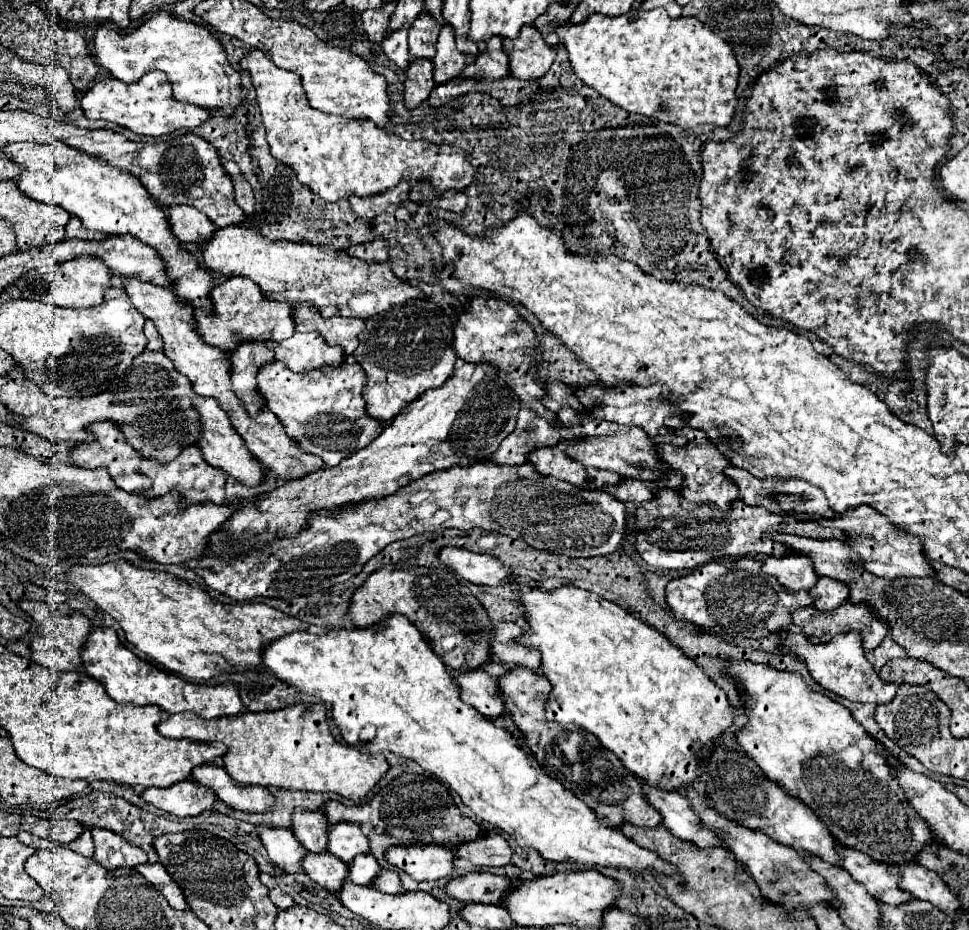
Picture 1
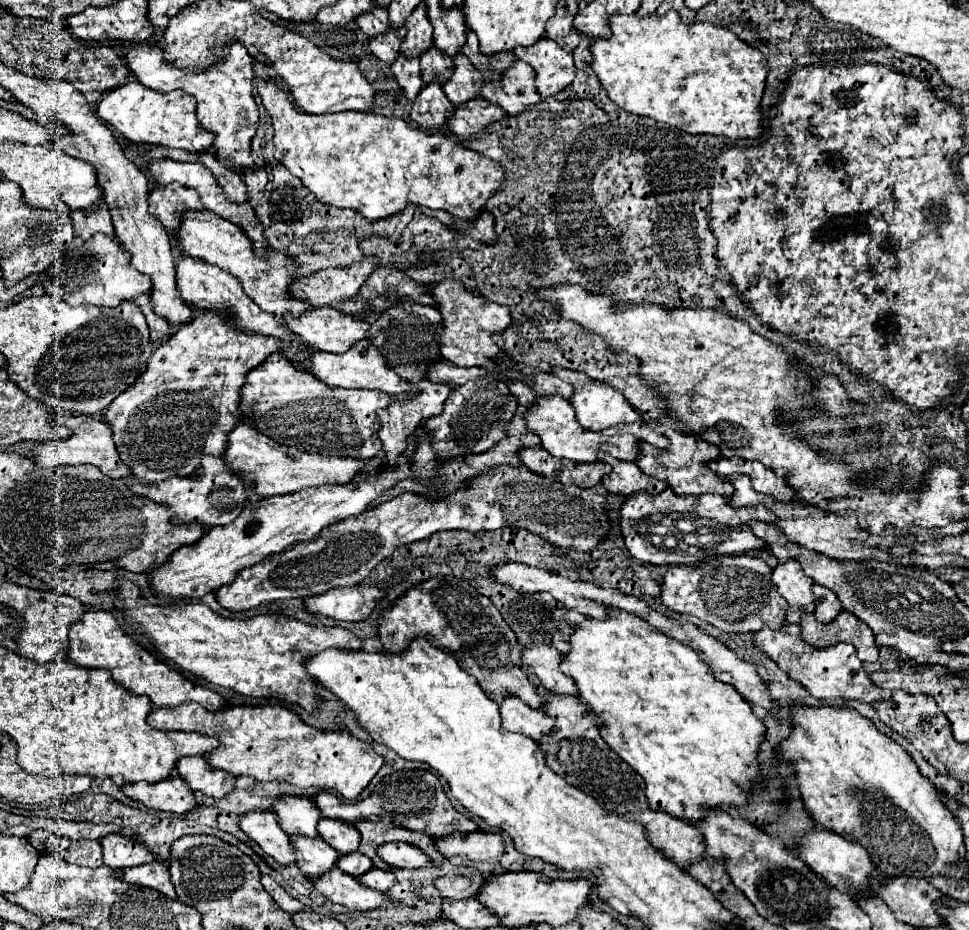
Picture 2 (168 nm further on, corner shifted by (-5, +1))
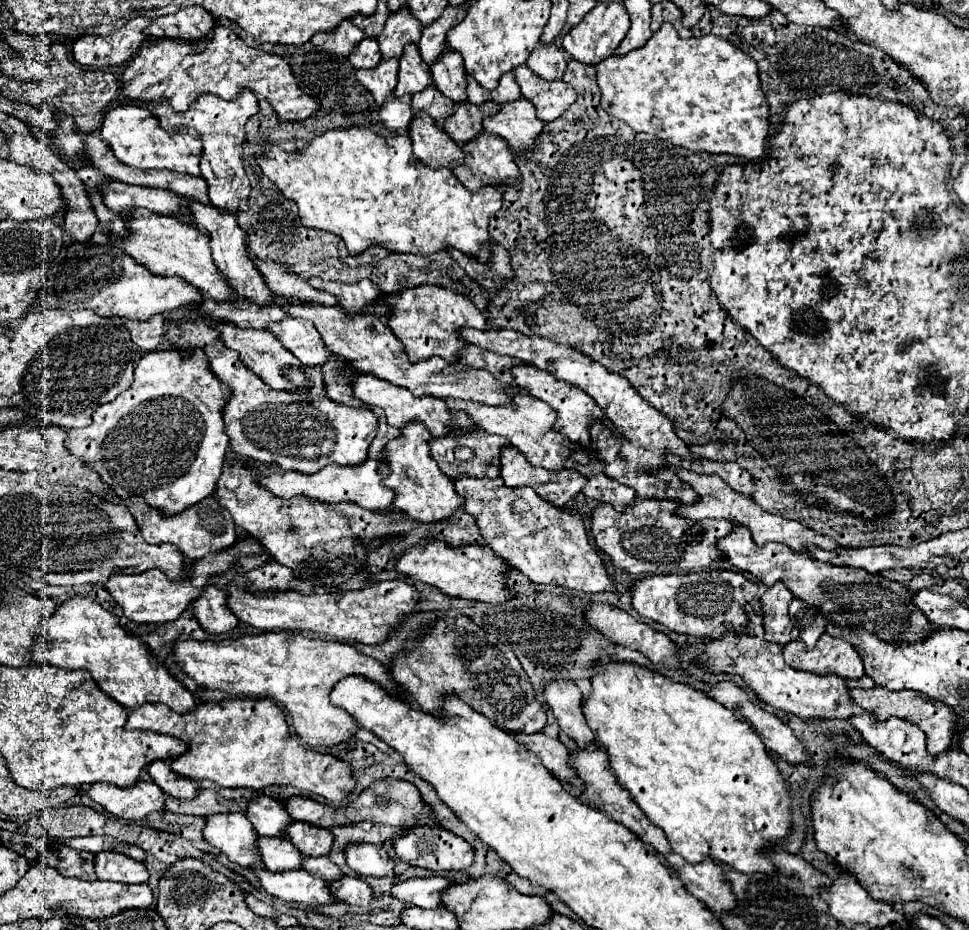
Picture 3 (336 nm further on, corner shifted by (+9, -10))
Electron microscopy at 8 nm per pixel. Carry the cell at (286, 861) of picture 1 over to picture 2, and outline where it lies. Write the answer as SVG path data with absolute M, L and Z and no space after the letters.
M251 811L241 817L239 827L257 843L261 849L271 855L279 865L287 867L295 863L295 849L291 837L281 829L279 817L271 811Z

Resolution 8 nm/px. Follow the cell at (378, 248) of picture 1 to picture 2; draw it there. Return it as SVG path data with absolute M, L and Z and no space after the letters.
M363 257L361 263L317 271L297 279L289 293L297 299L307 299L315 307L337 307L341 301L357 295L359 285L373 273L377 261Z

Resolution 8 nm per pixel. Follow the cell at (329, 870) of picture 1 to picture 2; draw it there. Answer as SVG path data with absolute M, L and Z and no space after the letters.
M291 837L293 847L295 847L295 865L299 871L311 879L321 877L323 873L331 871L337 861L339 853L327 845L321 837L309 839L309 837Z

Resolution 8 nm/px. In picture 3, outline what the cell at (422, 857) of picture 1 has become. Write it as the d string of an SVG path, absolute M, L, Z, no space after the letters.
M349 842L345 846L345 860L359 876L387 876L393 874L393 862L379 844Z

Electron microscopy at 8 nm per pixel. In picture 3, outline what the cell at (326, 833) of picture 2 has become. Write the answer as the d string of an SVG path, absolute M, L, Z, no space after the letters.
M291 820L285 828L285 836L297 846L297 850L305 856L327 856L333 844L333 834L325 828L317 828L313 824Z

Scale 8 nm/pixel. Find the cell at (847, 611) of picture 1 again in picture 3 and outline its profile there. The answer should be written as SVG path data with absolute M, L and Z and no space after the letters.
M823 634L811 650L805 648L801 640L789 642L783 648L783 658L791 668L819 676L835 674L845 680L857 680L863 676L863 664L857 650L849 642L829 634Z

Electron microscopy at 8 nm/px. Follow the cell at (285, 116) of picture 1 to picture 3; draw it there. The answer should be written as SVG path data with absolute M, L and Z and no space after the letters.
M349 128L349 130L331 130L331 132L325 132L323 136L317 136L309 146L307 150L301 150L299 154L287 154L283 152L279 146L273 146L273 144L267 144L269 146L269 152L265 156L259 156L257 158L257 164L261 166L263 174L269 176L269 180L275 182L275 186L279 188L279 192L293 200L297 206L299 206L299 218L301 222L307 226L307 228L315 228L315 230L325 230L325 232L333 232L337 234L339 238L345 240L349 252L353 256L357 254L363 254L367 248L371 246L381 246L389 252L399 252L399 254L421 254L421 256L429 256L429 254L435 254L435 252L441 252L445 248L455 248L467 256L473 256L475 260L479 260L481 264L487 264L489 262L489 256L491 256L491 240L489 240L489 230L487 230L487 222L489 222L489 214L497 212L501 208L501 200L503 200L503 194L499 188L481 188L481 192L477 194L471 194L457 178L451 170L447 168L429 168L425 164L421 164L421 160L417 160L417 156L413 154L413 148L411 148L411 140L407 134L401 134L401 136L389 136L389 138L383 138L383 136L377 136L375 132L371 132L369 128Z

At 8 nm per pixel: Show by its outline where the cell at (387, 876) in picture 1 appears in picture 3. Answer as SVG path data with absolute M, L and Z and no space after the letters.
M341 876L339 880L329 884L329 890L335 900L355 906L369 906L373 900L371 886L359 876Z

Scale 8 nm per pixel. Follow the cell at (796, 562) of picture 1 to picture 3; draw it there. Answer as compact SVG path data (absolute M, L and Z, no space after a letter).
M777 582L775 586L767 588L761 596L761 616L763 616L763 628L765 628L765 640L775 642L779 646L785 646L793 640L799 640L799 632L791 626L787 608L793 594Z

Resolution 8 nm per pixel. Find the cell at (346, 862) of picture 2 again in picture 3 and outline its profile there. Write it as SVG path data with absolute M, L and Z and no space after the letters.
M307 856L303 858L303 868L315 876L315 878L321 878L325 882L333 882L337 880L337 876L343 876L341 870L327 858L327 856L319 856L319 858L313 858L313 856Z

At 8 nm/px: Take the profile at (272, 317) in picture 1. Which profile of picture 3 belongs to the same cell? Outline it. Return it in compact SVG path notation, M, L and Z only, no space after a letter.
M177 350L149 352L139 360L133 384L113 402L101 404L93 412L91 426L69 430L65 444L69 452L97 472L119 498L141 496L151 508L161 510L163 516L175 516L215 492L229 444L221 416L227 398L229 388L209 372L207 356L201 350L191 352L187 358Z

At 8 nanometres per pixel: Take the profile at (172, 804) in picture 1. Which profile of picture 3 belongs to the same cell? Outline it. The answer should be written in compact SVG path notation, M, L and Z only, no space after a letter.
M139 780L129 788L117 788L113 784L93 784L87 794L107 812L125 820L143 820L151 812L161 812L165 804L161 788L151 780Z

